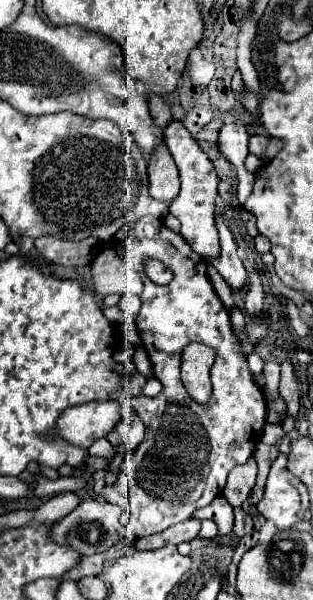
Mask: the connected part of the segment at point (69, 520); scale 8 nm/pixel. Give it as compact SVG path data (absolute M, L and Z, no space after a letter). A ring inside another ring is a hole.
M88 498L88 500L82 500L58 524L52 526L52 540L58 542L58 544L62 544L62 546L72 546L82 556L86 556L86 554L106 552L108 548L112 548L118 540L122 540L126 536L128 526L130 526L130 518L128 518L126 512L122 512L120 506L104 502L104 500L92 500L92 498Z

